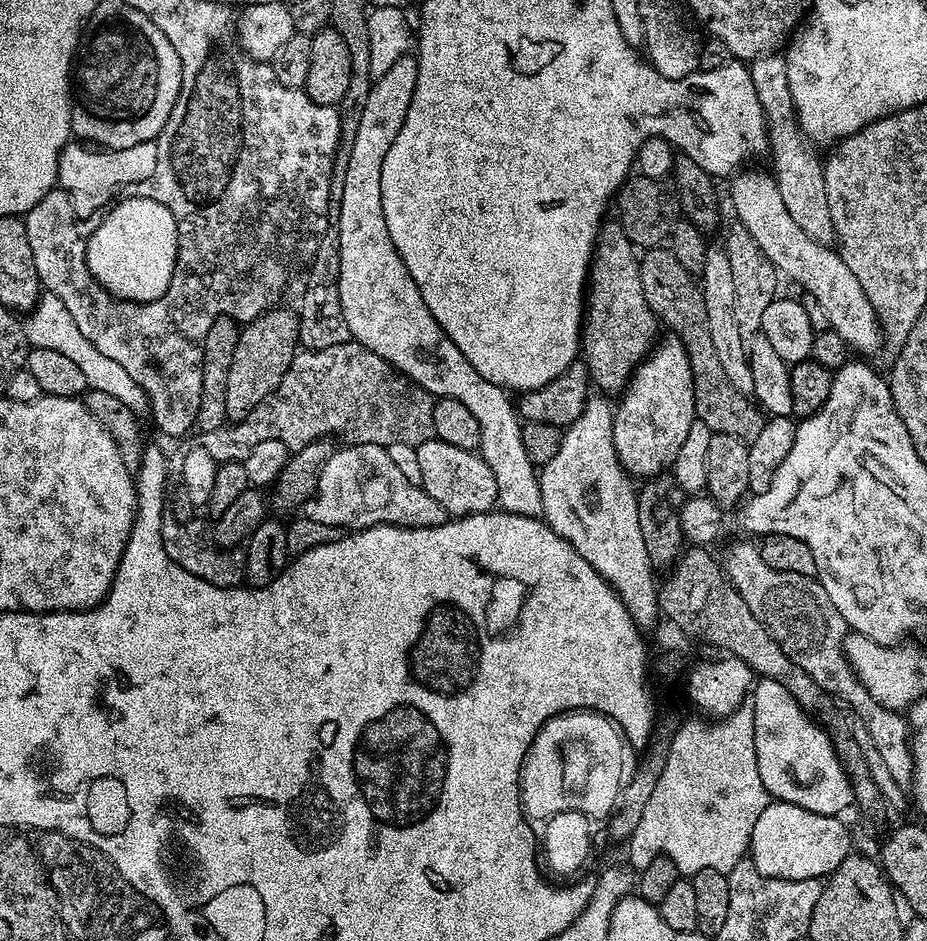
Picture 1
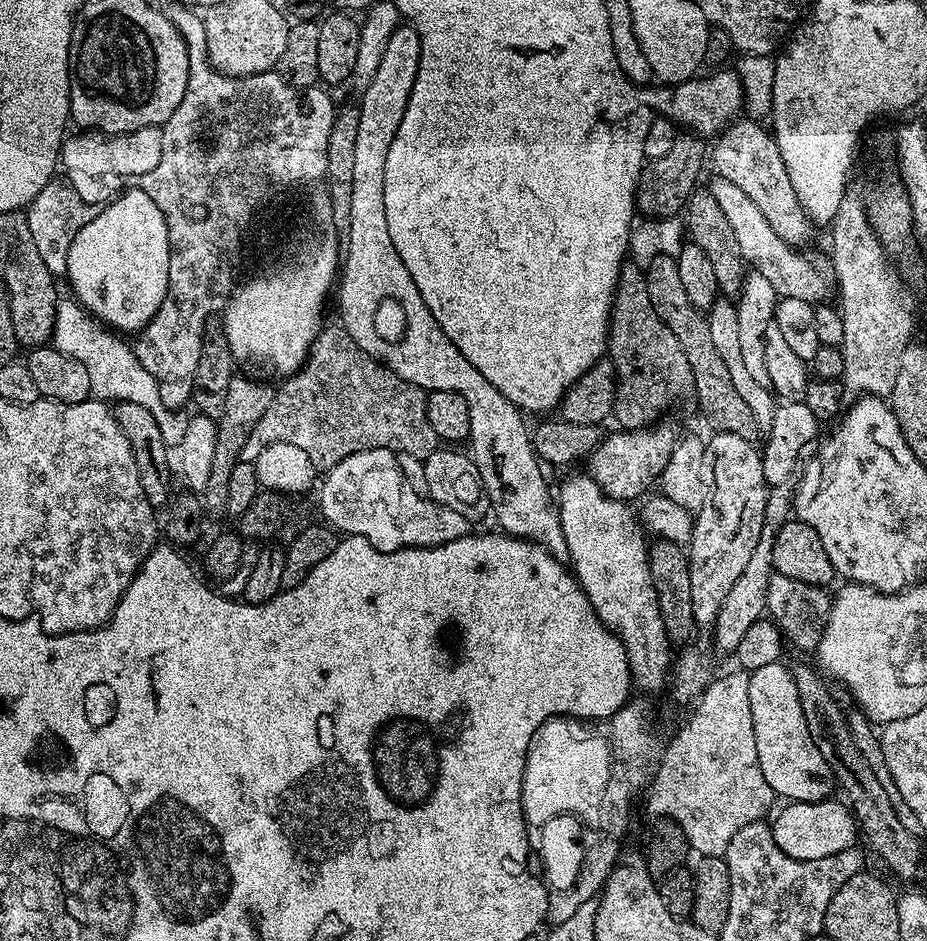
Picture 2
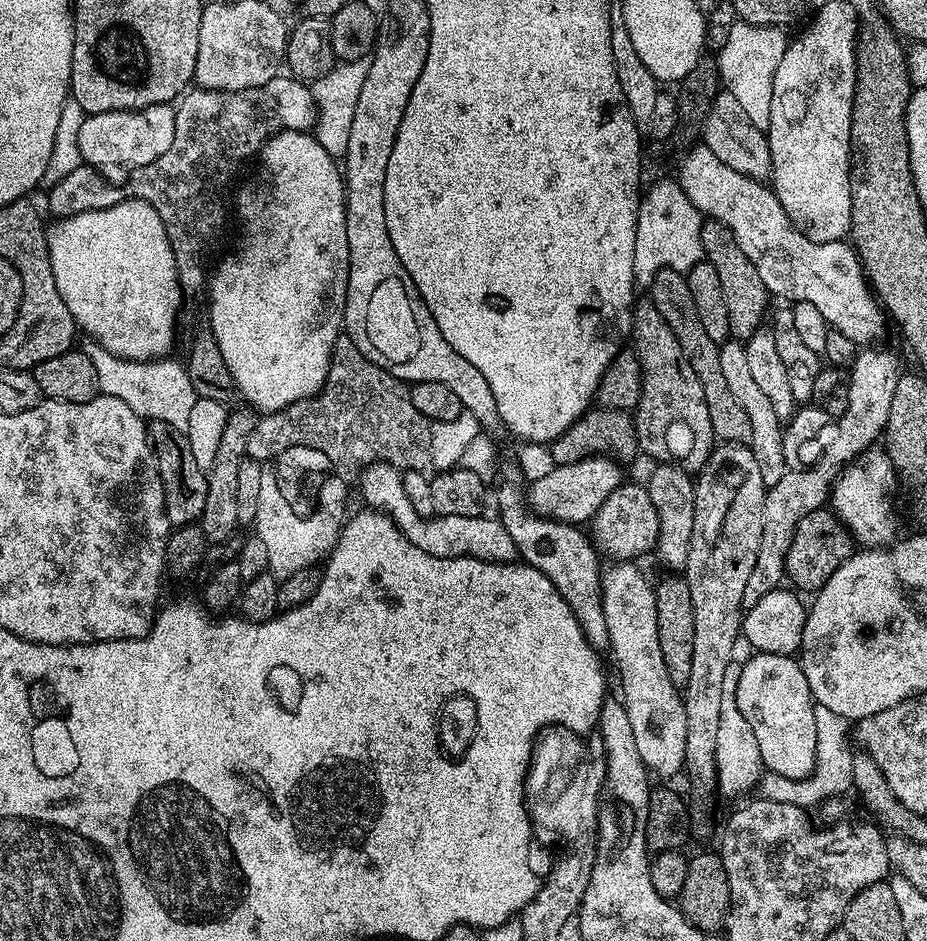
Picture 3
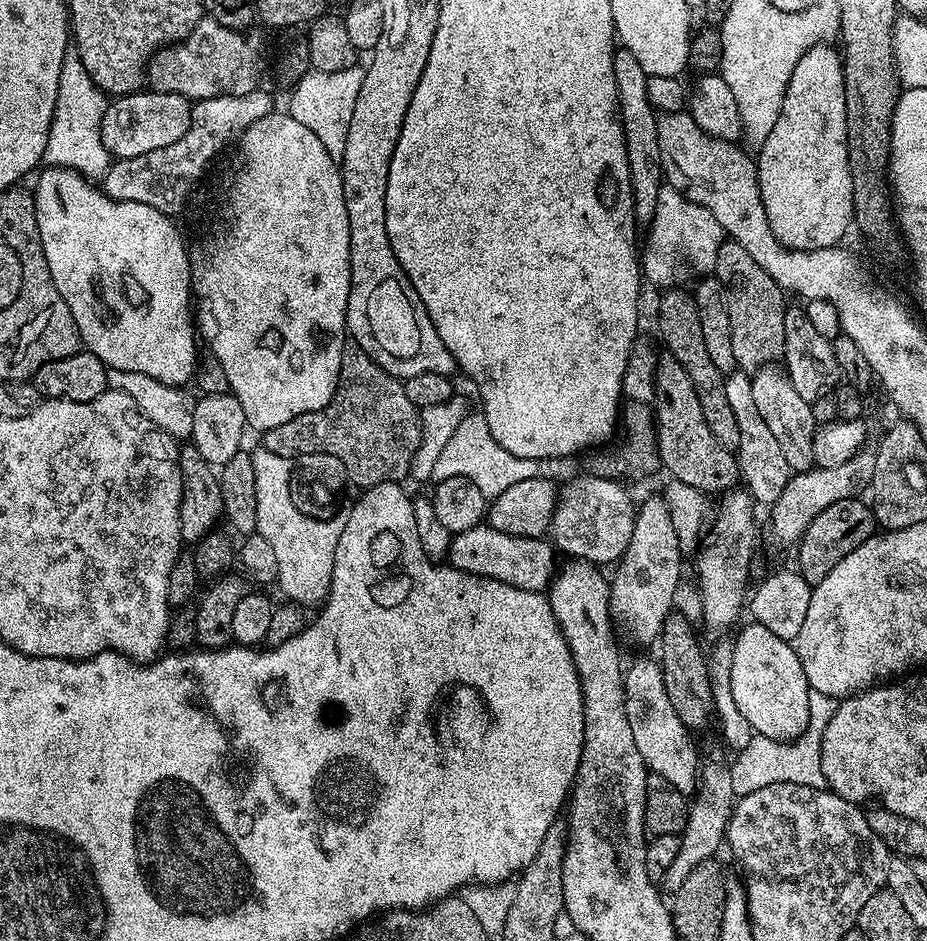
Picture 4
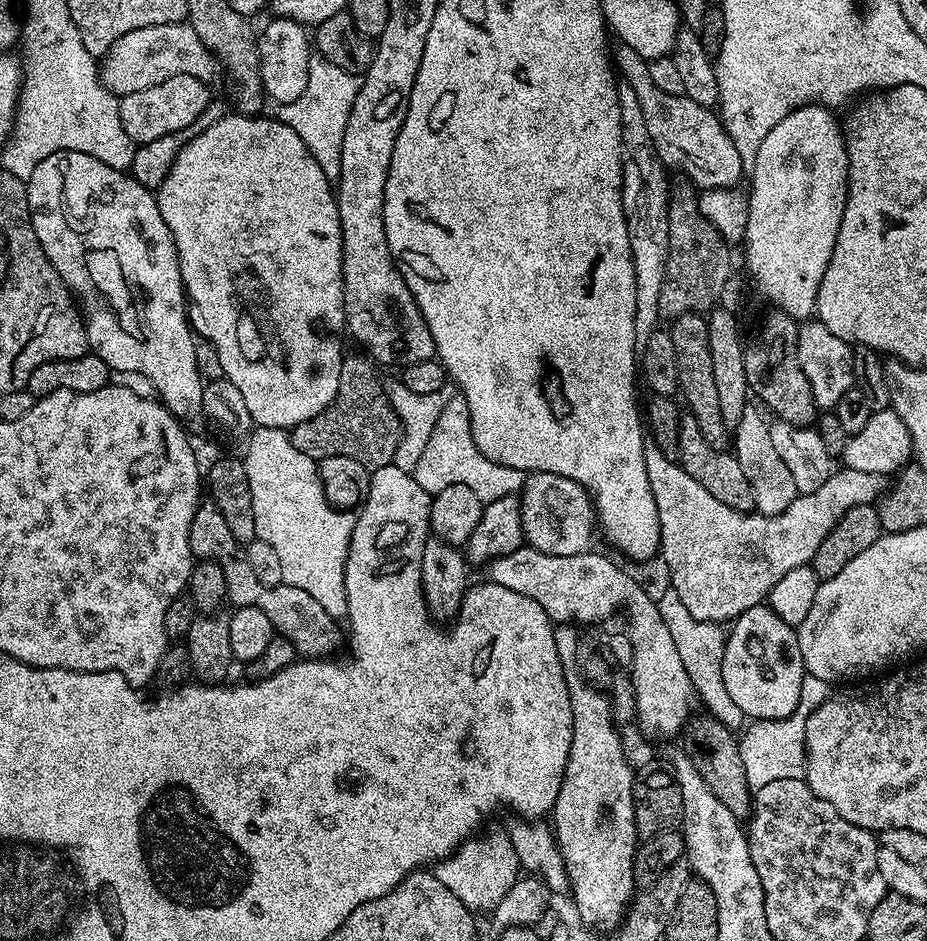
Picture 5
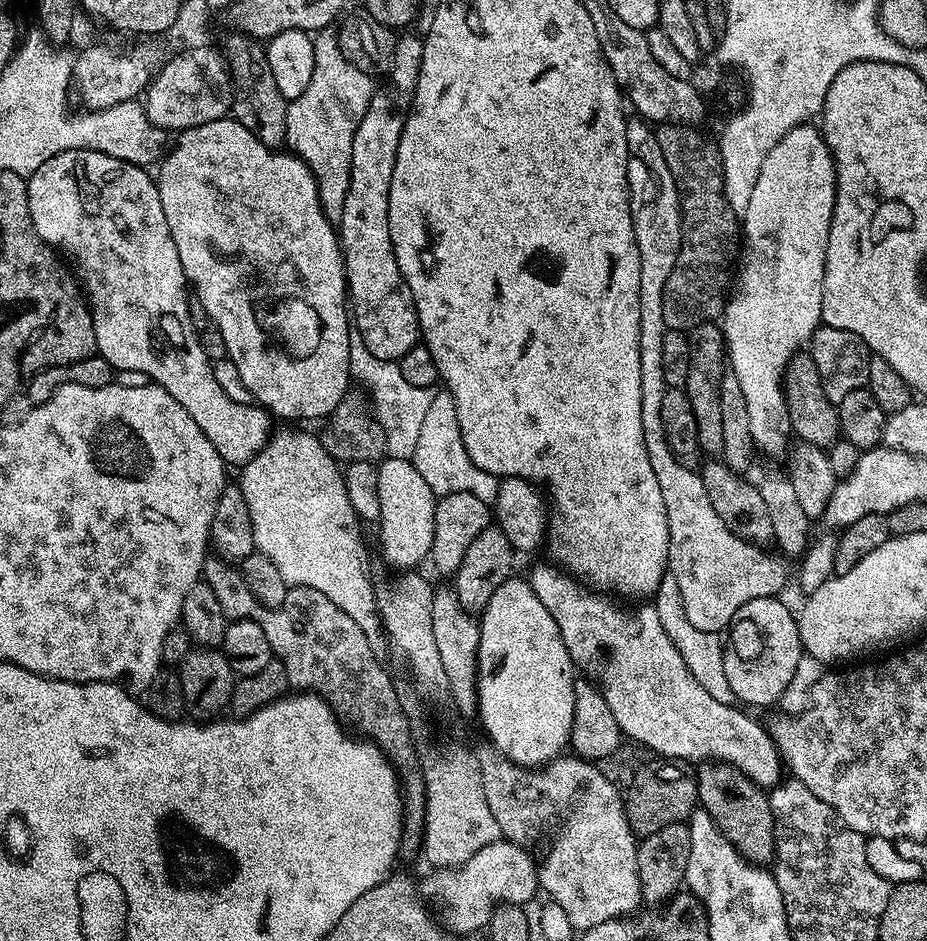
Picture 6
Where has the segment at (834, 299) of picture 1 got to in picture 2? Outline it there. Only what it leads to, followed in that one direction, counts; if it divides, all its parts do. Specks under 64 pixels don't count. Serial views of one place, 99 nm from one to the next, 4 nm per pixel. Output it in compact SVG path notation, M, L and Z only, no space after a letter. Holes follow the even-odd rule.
M737 118L715 137L714 143L716 145L712 148L712 164L716 167L715 175L726 178L726 182L734 182L734 186L738 186L738 190L742 190L742 194L746 194L746 198L750 198L754 202L754 206L758 206L758 210L762 210L766 222L770 222L770 226L774 226L774 230L787 244L800 246L800 243L808 236L810 221L804 215L794 194L794 188L790 186L790 176L786 174L786 162L782 162L782 154L778 154L776 138L771 131L763 123L751 118Z

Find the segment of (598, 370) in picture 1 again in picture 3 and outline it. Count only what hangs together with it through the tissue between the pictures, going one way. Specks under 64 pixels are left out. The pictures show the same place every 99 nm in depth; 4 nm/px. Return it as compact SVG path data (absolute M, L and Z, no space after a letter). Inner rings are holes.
M644 298L641 304L639 301L635 305L630 340L633 345L636 343L634 351L642 370L642 394L634 409L639 451L653 456L653 461L660 462L667 457L689 474L699 473L717 443L710 426L710 410L706 410L706 394L702 394L702 382L698 382L694 366L682 354L674 330L658 314L651 299Z

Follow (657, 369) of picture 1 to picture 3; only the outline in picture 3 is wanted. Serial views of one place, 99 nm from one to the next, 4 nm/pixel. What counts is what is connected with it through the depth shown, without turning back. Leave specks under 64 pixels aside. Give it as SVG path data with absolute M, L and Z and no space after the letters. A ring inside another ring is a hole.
M591 456L578 462L557 464L554 469L526 488L526 496L531 507L549 520L560 520L563 524L583 525L591 519L602 502L622 483L621 465L606 456Z

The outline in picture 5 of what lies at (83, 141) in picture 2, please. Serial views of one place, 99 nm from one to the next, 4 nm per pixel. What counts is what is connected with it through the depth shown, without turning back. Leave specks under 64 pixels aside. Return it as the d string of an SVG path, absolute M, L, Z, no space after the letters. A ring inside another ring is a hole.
M178 74L178 78L166 78L166 82L158 82L158 86L150 86L150 90L138 90L138 94L119 97L122 126L125 132L137 145L154 142L154 138L162 138L171 132L184 132L195 125L196 119L208 109L209 85L190 74Z

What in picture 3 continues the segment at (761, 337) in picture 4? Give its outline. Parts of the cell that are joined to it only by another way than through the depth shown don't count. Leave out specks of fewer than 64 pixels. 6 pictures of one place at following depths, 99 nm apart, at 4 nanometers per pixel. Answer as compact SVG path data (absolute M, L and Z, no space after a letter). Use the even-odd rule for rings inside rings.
M705 219L701 226L701 244L704 256L718 274L718 282L722 282L722 298L726 298L726 314L730 314L730 333L735 339L747 342L753 332L765 323L770 294L762 278L758 278L754 262L750 262L742 246L738 246L738 238L730 234L730 226L722 226L722 222L717 220Z

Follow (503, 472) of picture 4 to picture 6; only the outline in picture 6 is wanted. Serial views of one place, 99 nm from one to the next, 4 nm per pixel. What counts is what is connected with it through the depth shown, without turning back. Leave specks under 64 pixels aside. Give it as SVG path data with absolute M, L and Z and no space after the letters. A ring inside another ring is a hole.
M439 390L434 397L419 431L419 439L411 458L412 465L418 470L437 497L454 493L473 493L474 498L493 505L497 498L499 477L475 467L470 461L466 446L462 443L461 431L458 430L457 407L454 406L452 393Z

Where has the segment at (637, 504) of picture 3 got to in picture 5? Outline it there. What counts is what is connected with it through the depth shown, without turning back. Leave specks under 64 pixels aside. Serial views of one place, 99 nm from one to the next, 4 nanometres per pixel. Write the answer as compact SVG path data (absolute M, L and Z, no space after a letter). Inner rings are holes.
M533 472L525 475L518 499L527 547L555 556L593 551L596 536L598 540L598 517L591 496L581 484L562 478L562 474Z

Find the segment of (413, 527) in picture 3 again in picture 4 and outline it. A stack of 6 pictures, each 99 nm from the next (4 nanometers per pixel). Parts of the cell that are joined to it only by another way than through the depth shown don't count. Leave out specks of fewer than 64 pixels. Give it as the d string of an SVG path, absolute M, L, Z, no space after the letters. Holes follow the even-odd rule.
M481 522L470 530L453 535L446 560L451 567L475 576L494 578L503 584L518 586L518 590L544 592L558 571L555 555L557 553L547 539L502 534L502 530L494 530L488 523Z

